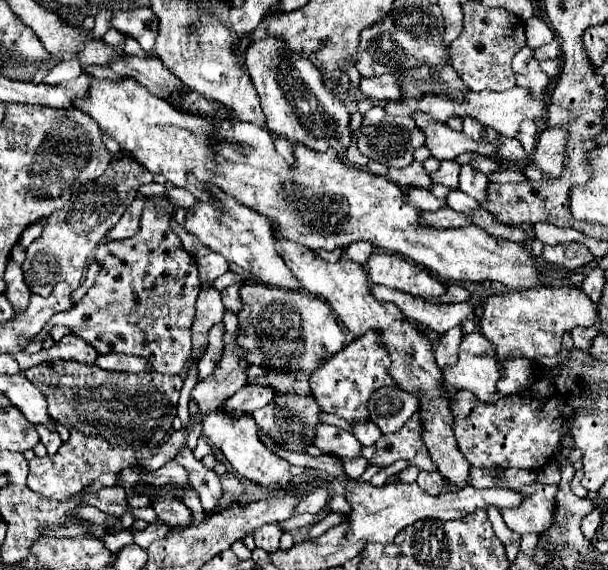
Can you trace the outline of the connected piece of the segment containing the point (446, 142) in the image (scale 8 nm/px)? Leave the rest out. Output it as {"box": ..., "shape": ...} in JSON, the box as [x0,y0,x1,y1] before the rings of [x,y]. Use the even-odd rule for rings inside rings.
{"box":[413,112,501,160],"shape":[[[423,112],[413,114],[413,118],[415,118],[417,126],[425,132],[425,136],[427,136],[425,146],[431,148],[431,152],[437,160],[451,160],[451,158],[457,158],[463,152],[495,156],[499,146],[501,146],[499,140],[495,140],[495,142],[475,142],[475,140],[467,138],[467,134],[455,132],[449,126],[431,120]]]}

